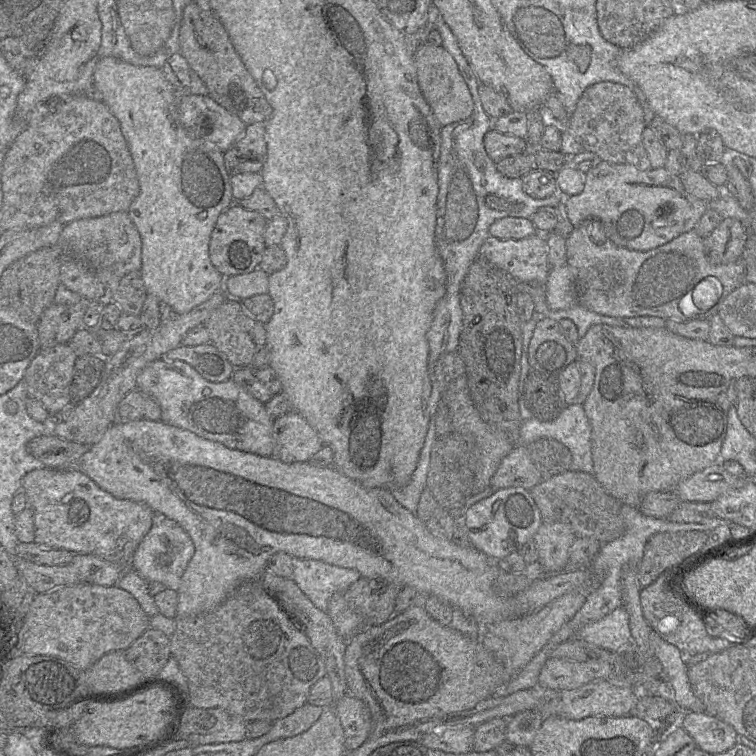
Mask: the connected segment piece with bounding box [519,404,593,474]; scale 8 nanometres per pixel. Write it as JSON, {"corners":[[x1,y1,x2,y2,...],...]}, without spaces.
{"corners":[[582,404,567,405,551,422,536,418,523,420,519,445,527,446,540,438,552,438,566,446,572,456,569,470,593,474,591,426]]}

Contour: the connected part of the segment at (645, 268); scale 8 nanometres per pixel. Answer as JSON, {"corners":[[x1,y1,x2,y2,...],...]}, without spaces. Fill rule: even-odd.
{"corners":[[584,221,565,238,566,262,572,272,578,304,595,313,621,319,651,316,665,320,686,321,691,317,686,317,681,311,681,301,688,295,692,297,694,288,700,282,705,279,710,281,712,279,717,284,717,304,706,310,697,308,697,312,692,315,698,316,698,319,708,319,710,321,710,318,718,313,723,300,736,287,745,282,746,268,743,259,728,264,713,264,705,253,704,239,697,234,695,229,655,249,633,251,614,244,605,235,597,236,597,241,592,240,588,235,588,224,591,224,591,221]]}

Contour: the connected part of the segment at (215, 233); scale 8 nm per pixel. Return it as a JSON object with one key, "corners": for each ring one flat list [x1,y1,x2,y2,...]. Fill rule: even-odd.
{"corners":[[237,202,219,214,210,237,209,257,222,276,246,274,258,268,267,247,264,240,267,222,262,214]]}

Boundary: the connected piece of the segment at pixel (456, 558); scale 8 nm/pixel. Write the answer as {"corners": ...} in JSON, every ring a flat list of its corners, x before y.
{"corners":[[138,420,122,424,112,424,102,439,89,446,88,451,78,461,77,469,91,478,103,490,119,499,133,500,147,504,154,512,164,514,177,522,190,536,195,553,181,579,178,593,177,616,188,617,210,612,220,606,243,582,255,579,267,567,267,562,277,552,285,552,295,559,323,561,335,566,354,569,361,577,384,580,399,587,410,586,425,596,437,596,459,608,465,615,484,627,500,621,516,619,515,597,499,596,494,591,494,582,501,571,498,561,490,559,474,547,462,547,452,540,435,536,415,513,401,506,387,488,366,488,345,476,333,466,315,466,308,462,285,463,277,458,231,449,220,442,212,441,197,434,170,425,162,420]]}

